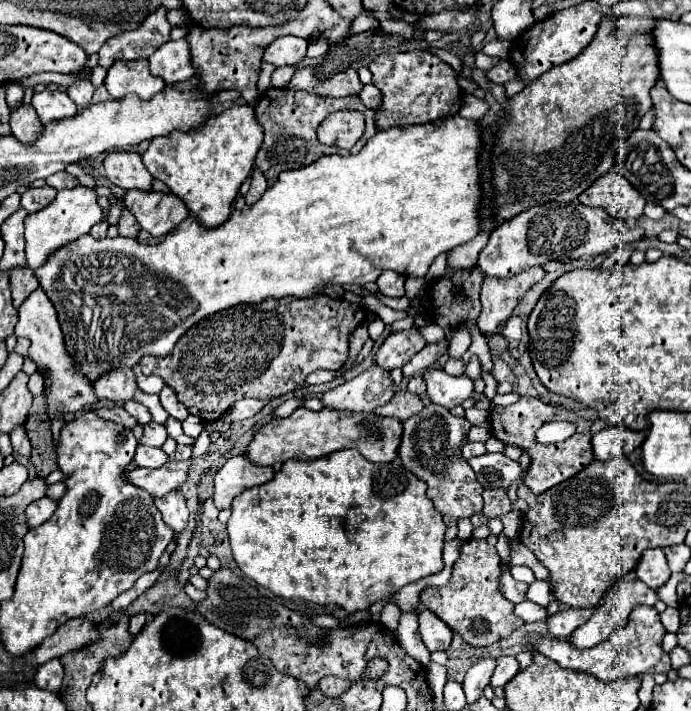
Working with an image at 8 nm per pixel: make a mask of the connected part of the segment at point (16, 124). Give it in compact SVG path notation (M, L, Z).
M18 105L16 109L10 109L10 127L12 127L12 135L18 137L18 141L22 143L32 143L40 131L42 131L42 123L36 117L36 111L32 109L32 105Z

